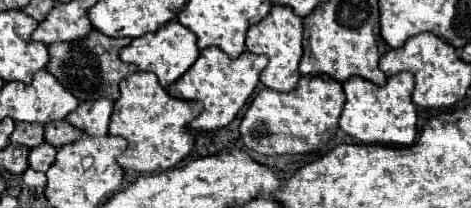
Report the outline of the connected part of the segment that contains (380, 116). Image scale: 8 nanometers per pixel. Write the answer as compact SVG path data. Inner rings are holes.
M412 73L388 77L386 85L374 85L362 77L352 77L344 85L344 111L340 129L360 143L376 145L412 145L416 139L416 105L412 103L414 79Z

